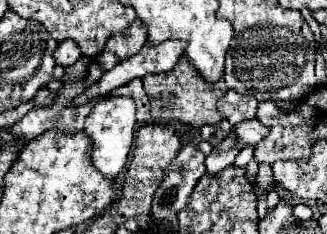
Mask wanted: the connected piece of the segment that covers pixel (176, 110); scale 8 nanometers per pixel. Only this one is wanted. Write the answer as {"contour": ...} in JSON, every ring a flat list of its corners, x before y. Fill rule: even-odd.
{"contour":[[180,58,178,64,170,72,146,76,142,80,142,84,144,84,144,90,150,98,154,120,180,120,182,124,192,126,192,128,202,128,204,124,216,126,222,120,222,116,216,110,216,102,224,92,228,92,228,88,224,86,222,80,216,86,208,86,196,74,196,70,192,70,192,66,188,64,186,58]]}

